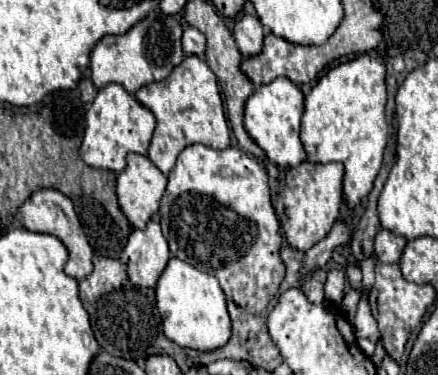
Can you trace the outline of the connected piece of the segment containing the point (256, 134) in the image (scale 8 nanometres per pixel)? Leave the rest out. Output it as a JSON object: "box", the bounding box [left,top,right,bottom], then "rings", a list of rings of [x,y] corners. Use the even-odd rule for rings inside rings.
{"box":[244,79,306,169],"rings":[[[274,79],[268,85],[262,85],[254,91],[254,95],[246,101],[244,127],[250,137],[266,151],[268,159],[274,161],[282,169],[290,169],[306,161],[306,151],[300,141],[300,119],[304,113],[304,95],[298,85],[290,83],[290,79]]]}

